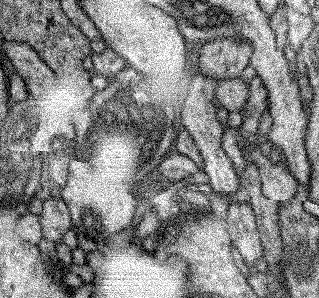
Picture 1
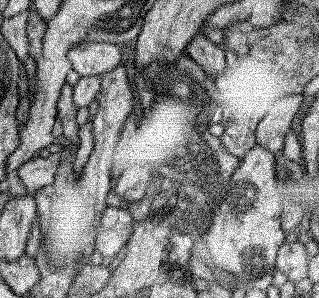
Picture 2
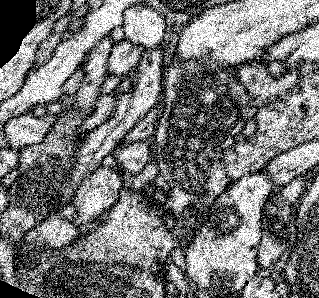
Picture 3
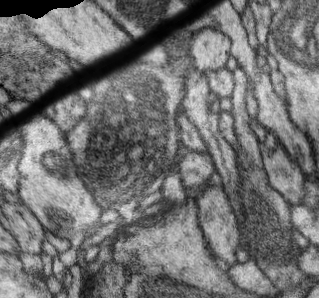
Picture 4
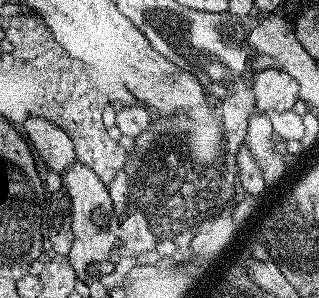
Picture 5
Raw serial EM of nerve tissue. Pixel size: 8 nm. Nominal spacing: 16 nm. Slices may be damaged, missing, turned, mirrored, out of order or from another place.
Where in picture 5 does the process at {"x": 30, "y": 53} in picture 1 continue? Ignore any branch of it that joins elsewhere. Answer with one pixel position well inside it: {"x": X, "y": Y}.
{"x": 56, "y": 150}

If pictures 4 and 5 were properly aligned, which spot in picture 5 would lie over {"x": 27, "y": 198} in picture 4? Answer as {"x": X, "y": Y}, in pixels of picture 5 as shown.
{"x": 74, "y": 257}

